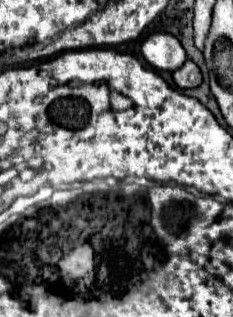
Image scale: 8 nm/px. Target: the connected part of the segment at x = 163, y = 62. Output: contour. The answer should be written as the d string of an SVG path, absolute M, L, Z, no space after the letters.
M154 32L142 42L142 56L156 70L174 72L186 60L186 52L170 32Z

